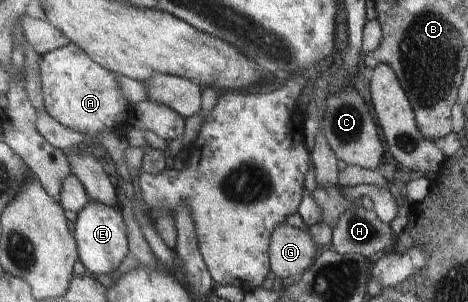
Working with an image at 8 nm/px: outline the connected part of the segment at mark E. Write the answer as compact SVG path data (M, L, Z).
M91 200L83 208L83 212L79 212L75 224L74 234L80 253L80 262L86 272L93 277L100 274L107 275L109 272L117 270L131 254L127 224L121 214L120 205L107 206L97 200Z

